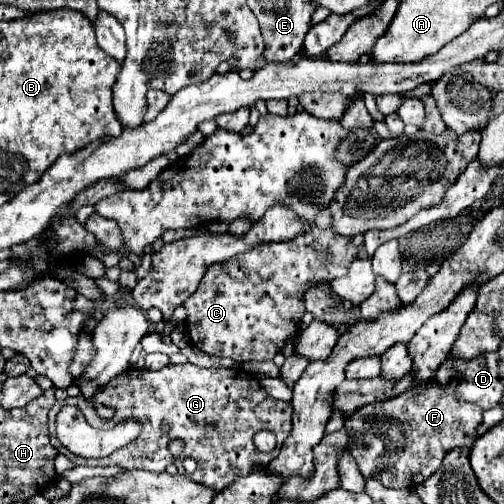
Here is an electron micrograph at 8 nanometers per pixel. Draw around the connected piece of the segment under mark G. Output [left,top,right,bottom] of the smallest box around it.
[71,364,293,492]

